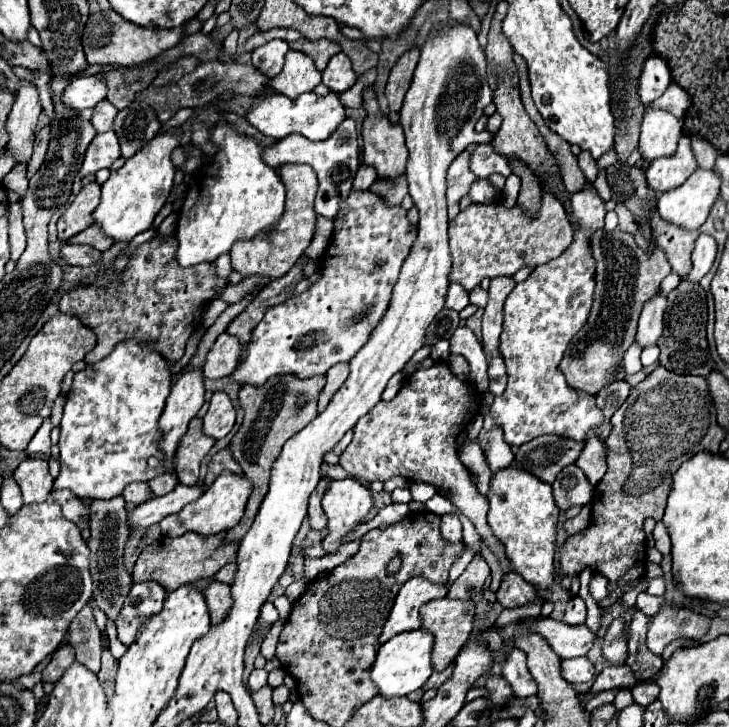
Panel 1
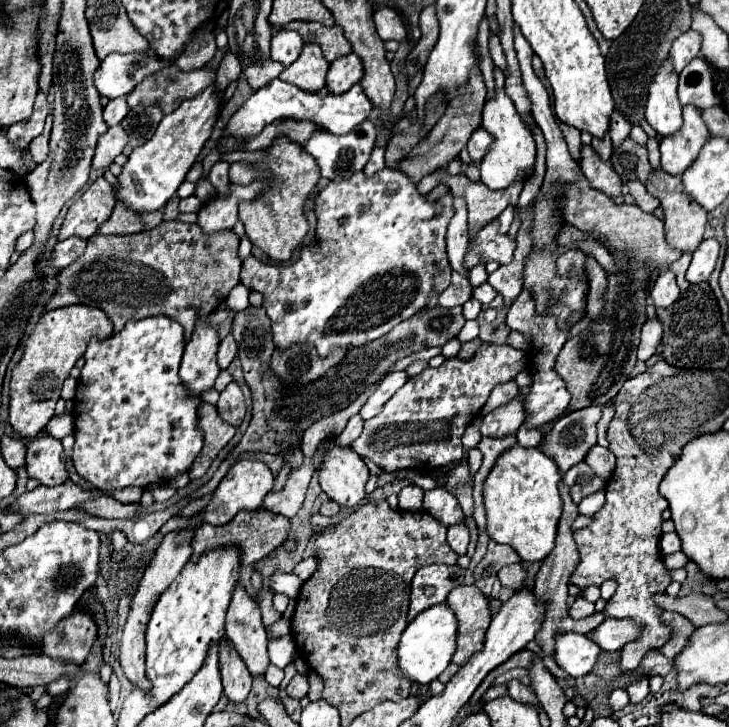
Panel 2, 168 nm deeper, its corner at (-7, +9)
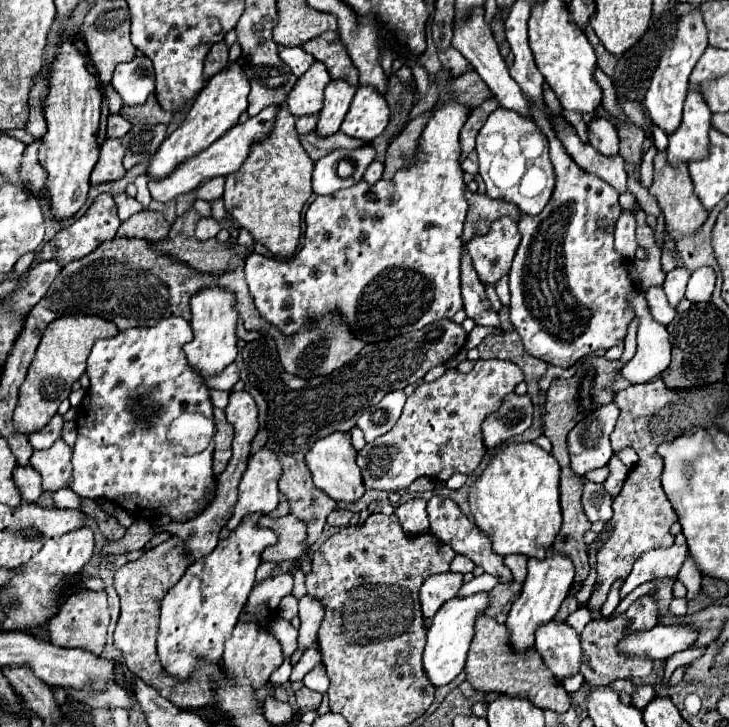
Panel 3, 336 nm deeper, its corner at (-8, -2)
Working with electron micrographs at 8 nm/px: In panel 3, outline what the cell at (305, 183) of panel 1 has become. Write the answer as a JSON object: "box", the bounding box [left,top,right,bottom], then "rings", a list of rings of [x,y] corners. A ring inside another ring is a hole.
{"box":[224,106,314,258],"rings":[[[280,106],[270,134],[258,140],[238,172],[226,176],[224,206],[242,228],[250,230],[252,238],[262,242],[274,256],[288,258],[300,242],[300,214],[306,200],[312,196],[314,162],[306,156],[294,128],[296,118],[286,106]]]}

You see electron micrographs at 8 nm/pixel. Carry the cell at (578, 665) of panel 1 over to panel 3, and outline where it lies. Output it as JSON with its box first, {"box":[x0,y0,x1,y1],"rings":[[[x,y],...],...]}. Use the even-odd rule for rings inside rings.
{"box":[534,620,580,678],"rings":[[[550,620],[550,624],[540,624],[540,628],[536,628],[534,646],[544,658],[546,666],[558,678],[566,678],[572,672],[580,670],[580,638],[568,624],[558,620]]]}

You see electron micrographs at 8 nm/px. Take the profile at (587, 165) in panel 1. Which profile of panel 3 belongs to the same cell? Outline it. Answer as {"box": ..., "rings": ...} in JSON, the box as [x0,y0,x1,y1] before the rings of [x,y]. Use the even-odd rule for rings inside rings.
{"box":[588,118,618,156],"rings":[[[594,118],[594,122],[590,122],[590,128],[588,128],[588,140],[590,144],[600,150],[602,154],[606,156],[614,156],[618,154],[618,134],[616,134],[616,128],[612,126],[610,120],[606,118]]]}

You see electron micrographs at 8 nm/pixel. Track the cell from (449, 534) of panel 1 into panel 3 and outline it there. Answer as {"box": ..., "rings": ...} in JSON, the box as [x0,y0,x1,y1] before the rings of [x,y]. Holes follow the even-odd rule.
{"box":[450,556,474,574],"rings":[[[456,556],[454,560],[452,560],[452,566],[450,566],[450,570],[452,572],[460,572],[460,574],[466,574],[466,572],[472,572],[474,570],[474,562],[470,560],[470,558],[466,558],[466,556]]]}

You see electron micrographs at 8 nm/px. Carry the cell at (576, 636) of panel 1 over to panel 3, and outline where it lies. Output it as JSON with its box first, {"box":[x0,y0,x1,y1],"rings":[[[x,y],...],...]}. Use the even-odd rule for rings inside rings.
{"box":[618,624,698,660],"rings":[[[658,624],[650,632],[634,632],[618,644],[618,650],[630,656],[654,656],[654,660],[666,660],[676,652],[688,650],[698,638],[698,630],[688,624],[664,626]]]}

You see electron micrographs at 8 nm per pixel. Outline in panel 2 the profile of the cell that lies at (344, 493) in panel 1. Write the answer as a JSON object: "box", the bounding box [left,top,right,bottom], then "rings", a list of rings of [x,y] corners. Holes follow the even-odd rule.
{"box":[319,441,369,507],"rings":[[[333,441],[327,445],[327,455],[319,467],[319,483],[329,499],[339,507],[359,505],[365,499],[367,479],[369,469],[357,453]]]}

